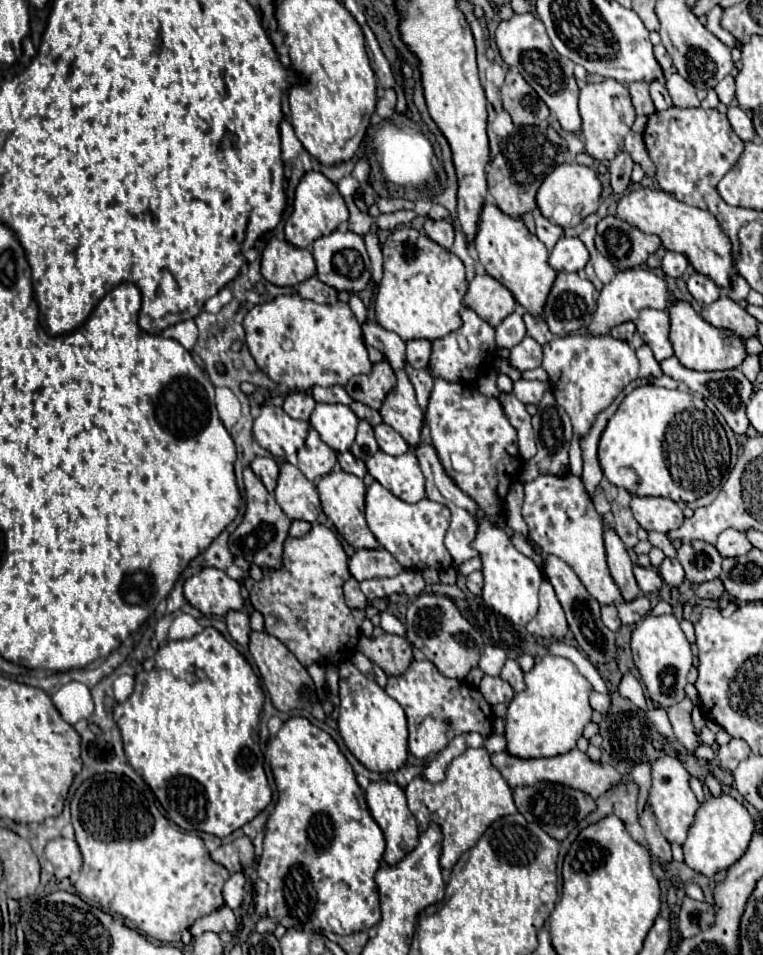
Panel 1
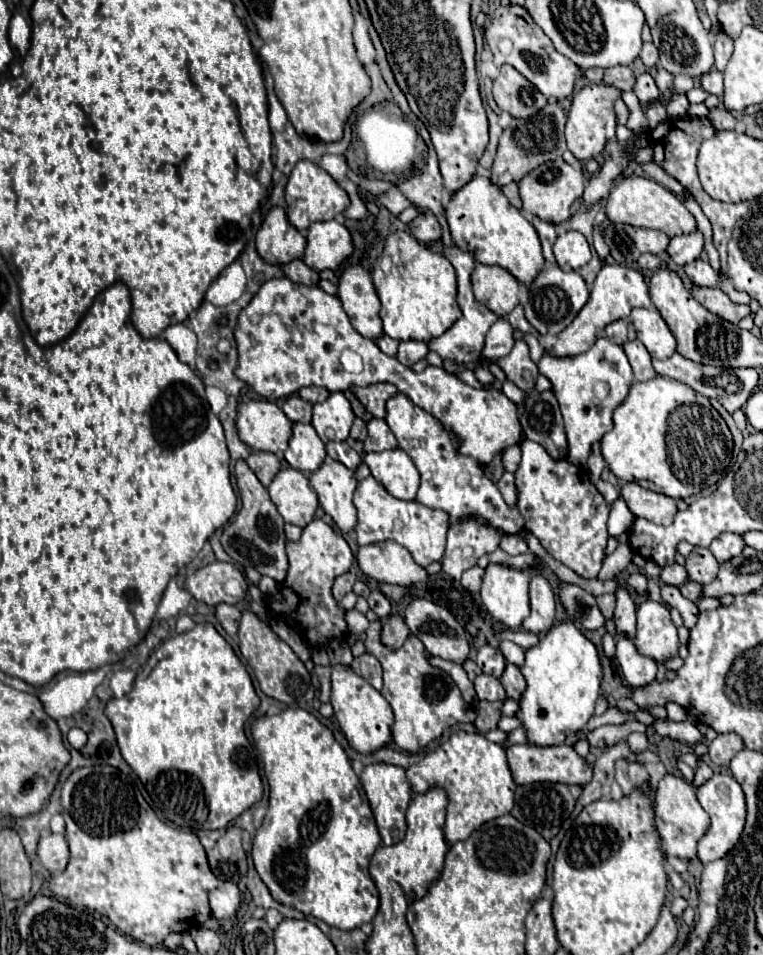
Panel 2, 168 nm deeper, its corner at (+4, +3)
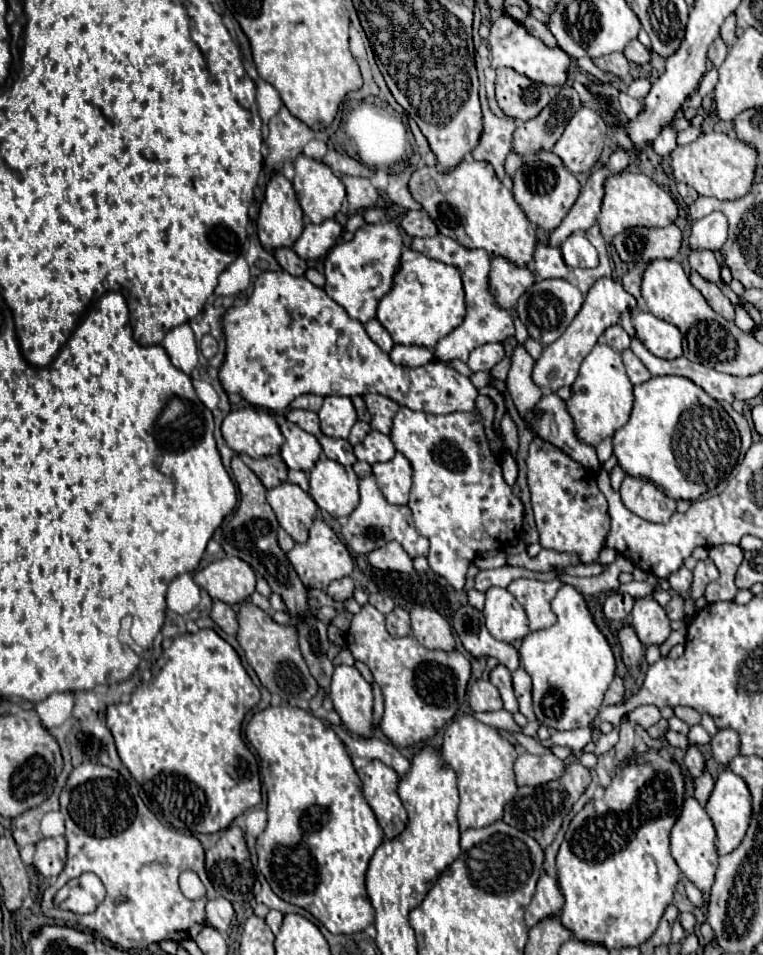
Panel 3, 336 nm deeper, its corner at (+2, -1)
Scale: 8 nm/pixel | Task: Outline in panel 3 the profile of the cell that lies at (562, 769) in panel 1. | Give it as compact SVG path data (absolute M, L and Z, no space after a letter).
M521 753L515 761L515 779L519 787L521 785L543 785L553 779L561 779L563 771L565 771L565 763L553 753L549 755Z

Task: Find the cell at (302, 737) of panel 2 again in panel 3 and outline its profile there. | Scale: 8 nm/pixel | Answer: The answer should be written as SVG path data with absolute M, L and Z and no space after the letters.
M267 707L247 723L247 741L259 753L262 782L267 787L267 829L257 837L259 869L273 893L307 909L331 933L357 933L373 923L375 909L367 899L365 873L369 859L383 841L375 813L361 793L361 779L351 765L345 745L321 719L299 707Z

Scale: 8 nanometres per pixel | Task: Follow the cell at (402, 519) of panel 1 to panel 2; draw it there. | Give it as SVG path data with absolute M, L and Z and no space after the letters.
M371 475L357 485L353 503L357 507L355 533L359 545L371 545L371 543L393 539L401 547L405 547L411 553L413 561L421 567L433 561L441 561L445 551L445 537L447 537L447 519L443 511L429 511L429 507L421 507L421 503L417 501L395 499Z

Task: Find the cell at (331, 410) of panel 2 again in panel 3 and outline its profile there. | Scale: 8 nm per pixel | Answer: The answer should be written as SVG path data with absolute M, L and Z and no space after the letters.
M339 395L325 397L323 407L319 409L319 421L321 421L323 435L331 439L347 439L351 433L351 427L357 421L351 399L339 397Z

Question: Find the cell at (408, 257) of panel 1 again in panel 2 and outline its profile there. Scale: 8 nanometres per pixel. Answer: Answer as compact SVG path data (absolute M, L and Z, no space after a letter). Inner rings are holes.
M395 231L387 237L383 255L373 267L375 287L381 301L379 317L383 321L383 333L397 341L431 341L443 335L459 317L461 309L457 305L457 279L453 265L439 253L425 249L413 235L405 231ZM389 257L391 269L381 267L381 259Z

